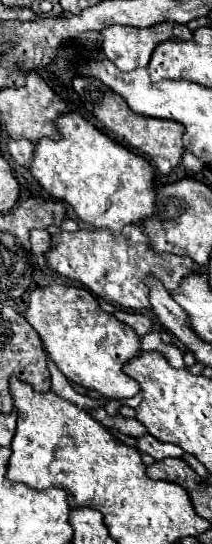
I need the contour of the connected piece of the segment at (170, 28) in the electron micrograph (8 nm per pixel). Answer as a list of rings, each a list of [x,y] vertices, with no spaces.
[[[111,25],[101,33],[101,49],[121,71],[147,67],[153,49],[169,39],[191,39],[187,25],[153,25],[147,29]]]

